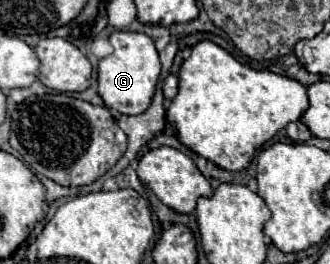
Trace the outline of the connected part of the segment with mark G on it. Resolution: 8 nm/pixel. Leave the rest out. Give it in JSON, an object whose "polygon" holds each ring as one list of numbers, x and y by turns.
{"polygon":[[114,30,110,34,110,44,114,46,114,52,98,64,98,94,108,108,130,116,142,114,150,106,160,78,160,58,154,40,142,32]]}

